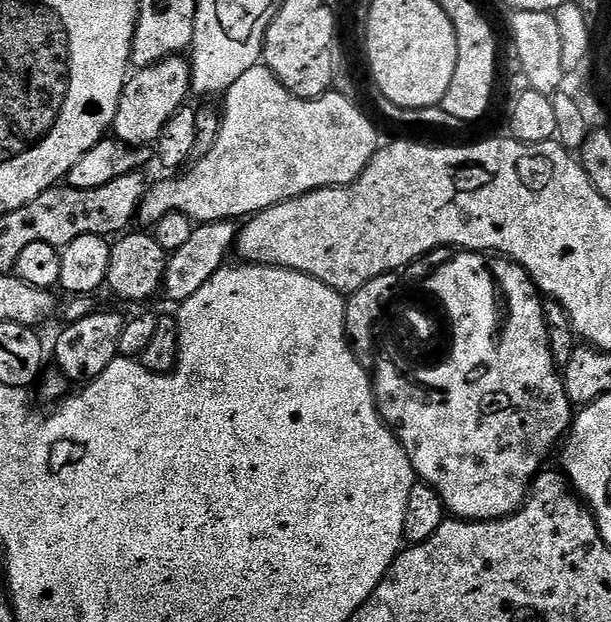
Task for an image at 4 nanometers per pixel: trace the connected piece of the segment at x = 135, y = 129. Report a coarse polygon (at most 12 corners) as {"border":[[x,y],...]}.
{"border":[[182,55],[132,71],[114,139],[154,145],[188,103]]}

